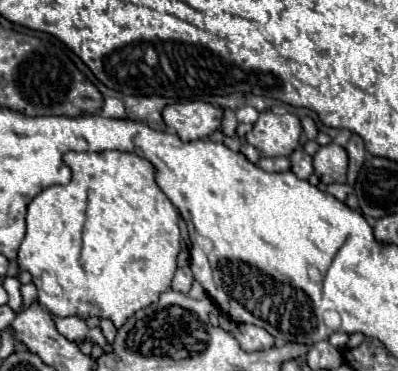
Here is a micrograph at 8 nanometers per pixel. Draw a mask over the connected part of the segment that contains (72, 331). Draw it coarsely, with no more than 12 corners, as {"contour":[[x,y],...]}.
{"contour":[[54,317],[58,333],[78,345],[90,339],[110,353],[100,327],[90,329],[80,317]]}

